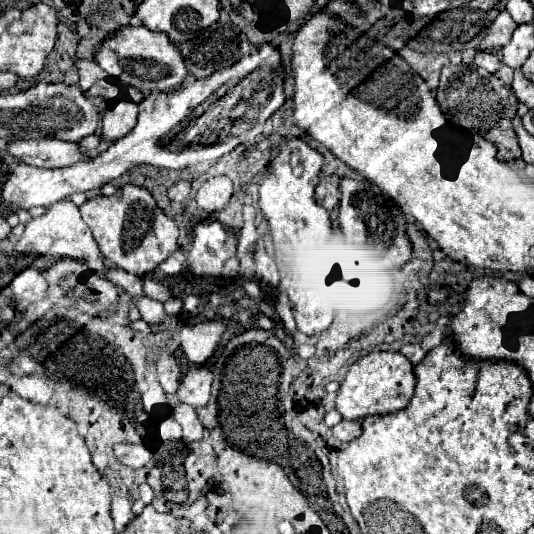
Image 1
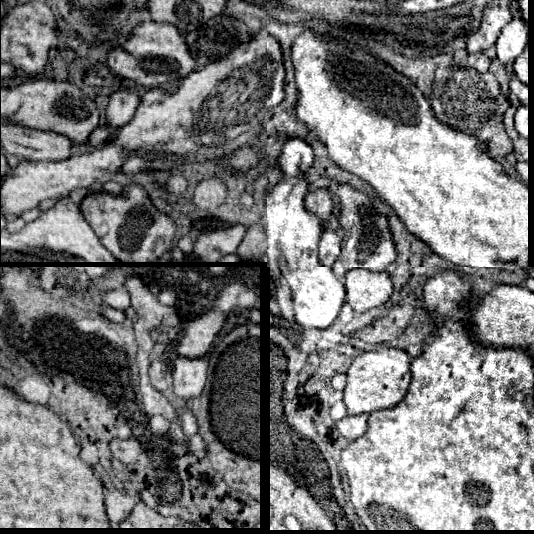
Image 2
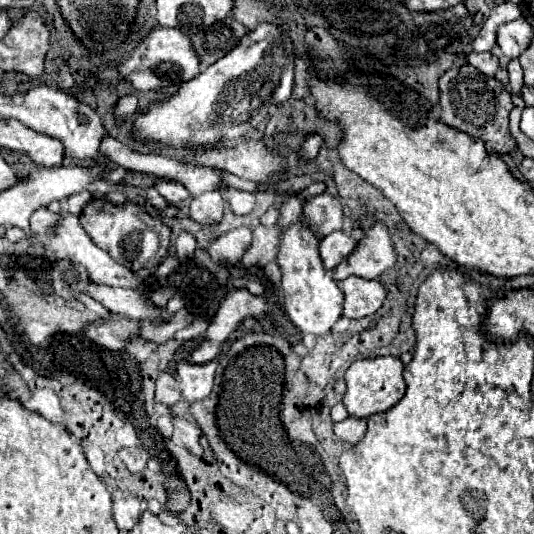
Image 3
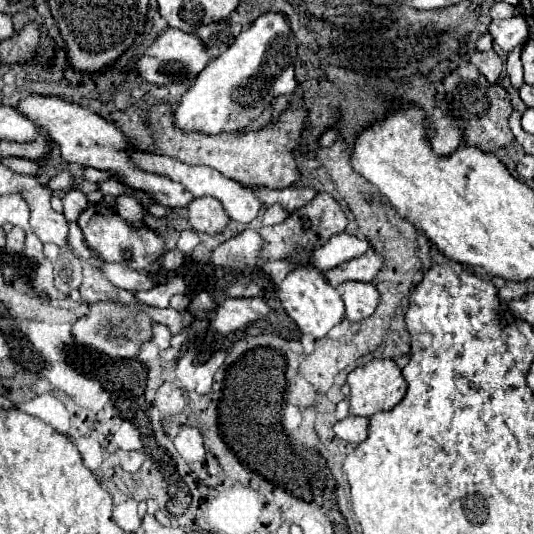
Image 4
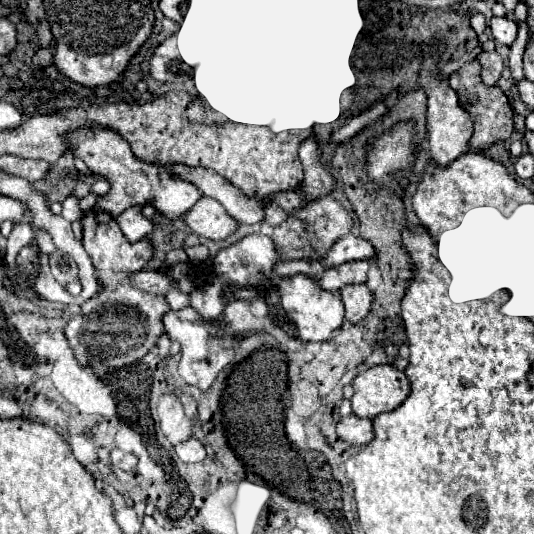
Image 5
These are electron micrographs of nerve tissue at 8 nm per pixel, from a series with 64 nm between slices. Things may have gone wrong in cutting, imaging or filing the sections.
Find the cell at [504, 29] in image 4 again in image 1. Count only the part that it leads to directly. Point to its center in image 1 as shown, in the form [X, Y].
[523, 41]

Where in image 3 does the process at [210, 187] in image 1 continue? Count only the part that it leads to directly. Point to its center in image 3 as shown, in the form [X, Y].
[207, 209]

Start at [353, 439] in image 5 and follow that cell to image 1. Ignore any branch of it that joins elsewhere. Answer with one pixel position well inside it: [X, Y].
[347, 431]

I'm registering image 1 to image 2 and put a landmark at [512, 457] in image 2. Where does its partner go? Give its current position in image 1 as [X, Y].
[509, 461]

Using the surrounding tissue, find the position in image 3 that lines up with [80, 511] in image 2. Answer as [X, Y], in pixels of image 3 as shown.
[87, 517]

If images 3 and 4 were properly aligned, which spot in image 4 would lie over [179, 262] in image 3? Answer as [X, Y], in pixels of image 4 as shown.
[179, 262]

